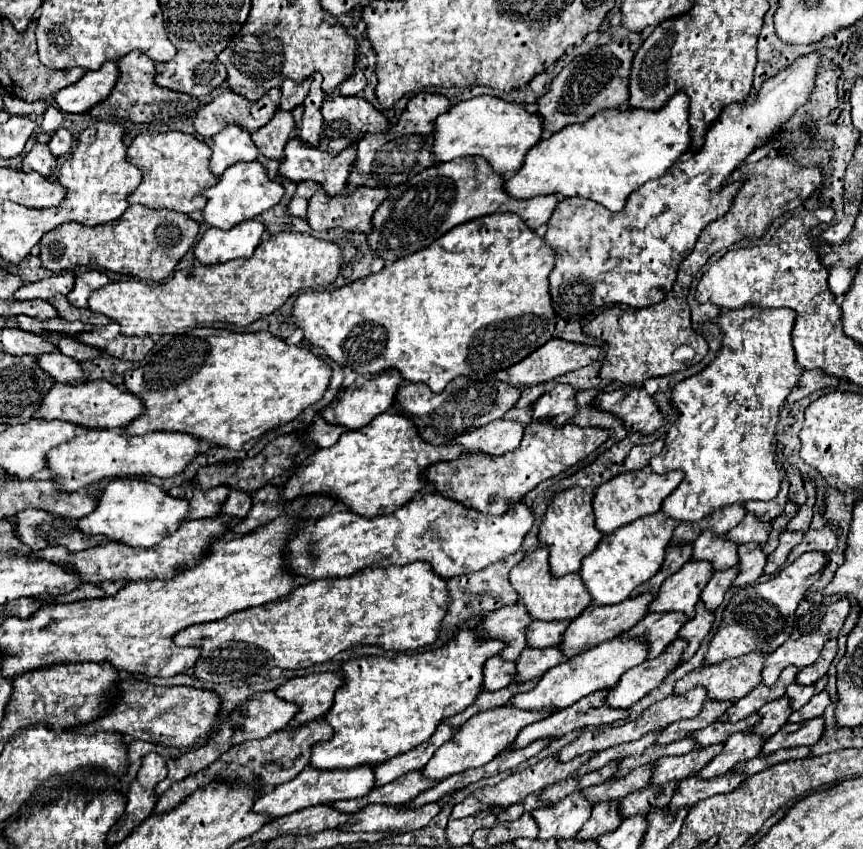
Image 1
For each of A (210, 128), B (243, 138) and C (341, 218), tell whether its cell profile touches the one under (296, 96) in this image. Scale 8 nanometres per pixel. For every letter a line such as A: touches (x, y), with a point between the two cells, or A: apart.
A: touches (280, 98)
B: apart
C: apart

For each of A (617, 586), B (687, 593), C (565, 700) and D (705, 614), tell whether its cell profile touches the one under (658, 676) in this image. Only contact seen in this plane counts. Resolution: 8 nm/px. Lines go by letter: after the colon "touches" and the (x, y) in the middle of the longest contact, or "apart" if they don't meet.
A: apart
B: apart
C: touches (627, 670)
D: touches (685, 647)

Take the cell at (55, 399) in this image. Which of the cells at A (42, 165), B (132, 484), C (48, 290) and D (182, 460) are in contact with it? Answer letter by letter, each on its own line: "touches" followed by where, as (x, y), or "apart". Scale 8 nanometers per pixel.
A: apart
B: apart
C: apart
D: touches (102, 429)

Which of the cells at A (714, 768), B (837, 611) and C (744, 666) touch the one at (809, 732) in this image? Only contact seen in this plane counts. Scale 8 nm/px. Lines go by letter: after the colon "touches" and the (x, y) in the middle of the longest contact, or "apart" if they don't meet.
A: touches (762, 746)
B: apart
C: apart

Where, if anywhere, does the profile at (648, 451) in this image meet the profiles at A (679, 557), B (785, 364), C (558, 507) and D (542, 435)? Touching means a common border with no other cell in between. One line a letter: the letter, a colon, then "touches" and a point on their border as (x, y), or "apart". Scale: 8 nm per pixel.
A: apart
B: touches (659, 453)
C: apart
D: apart

